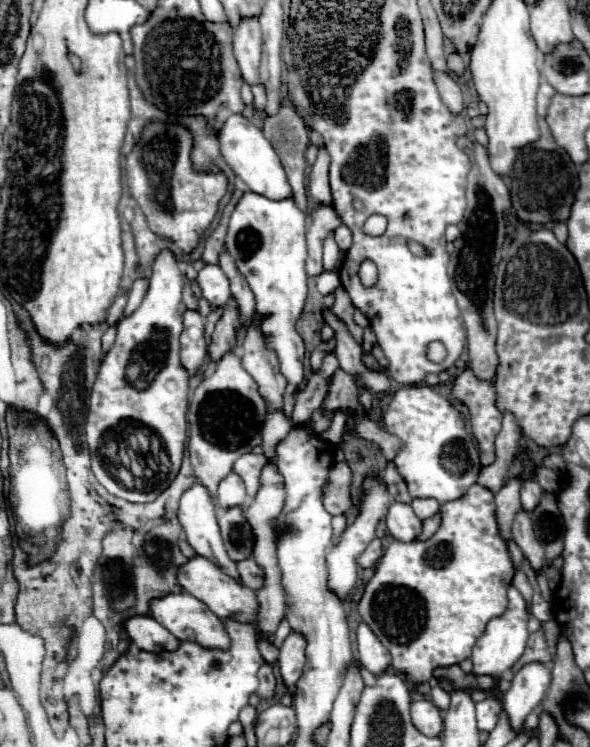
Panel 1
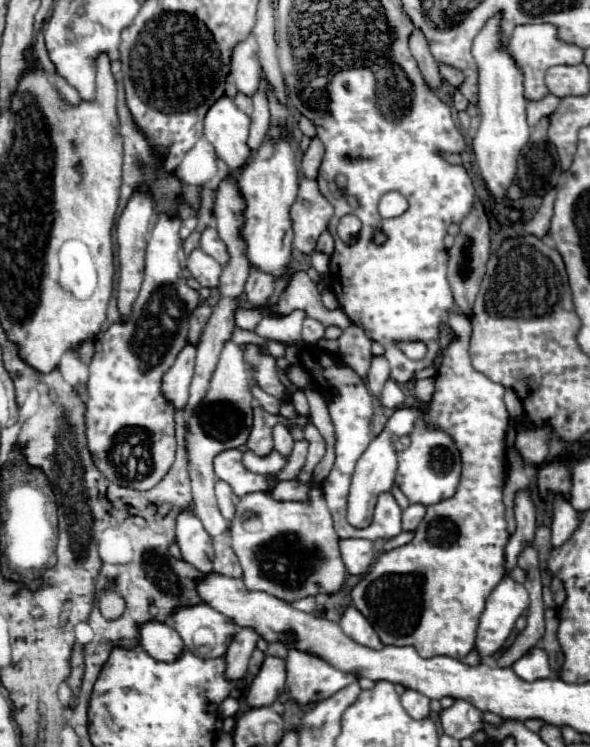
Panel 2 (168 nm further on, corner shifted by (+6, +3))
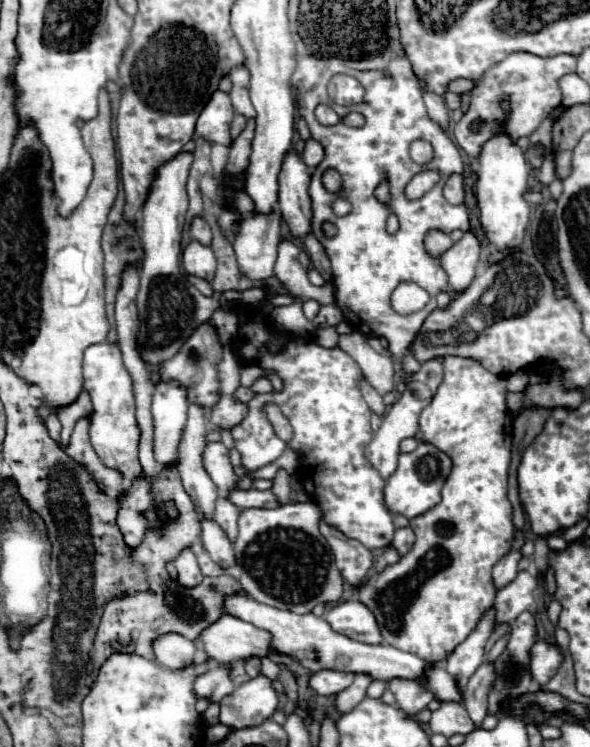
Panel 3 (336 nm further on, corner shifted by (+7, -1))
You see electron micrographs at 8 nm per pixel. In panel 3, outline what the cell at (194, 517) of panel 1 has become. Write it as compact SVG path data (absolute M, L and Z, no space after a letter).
M185 549L177 559L175 559L175 567L177 567L177 583L185 585L187 589L191 589L193 585L199 585L203 579L203 573L197 565L197 557L193 555L191 549Z

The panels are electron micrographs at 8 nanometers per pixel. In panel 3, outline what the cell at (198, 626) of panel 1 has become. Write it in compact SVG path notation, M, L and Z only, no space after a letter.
M227 613L201 633L199 643L207 657L221 665L277 653L271 645L269 633Z

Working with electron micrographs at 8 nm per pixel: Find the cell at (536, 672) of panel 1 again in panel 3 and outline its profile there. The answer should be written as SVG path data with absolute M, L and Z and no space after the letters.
M547 641L535 643L531 651L531 675L539 685L549 683L551 675L557 673L561 663L563 663L563 653L557 643L555 645Z

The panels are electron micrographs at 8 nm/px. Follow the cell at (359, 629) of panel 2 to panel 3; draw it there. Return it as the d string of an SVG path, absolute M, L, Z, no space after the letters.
M357 599L337 603L325 613L325 621L329 621L333 631L343 633L349 639L373 645L383 641L373 611L367 605L361 605L361 601Z

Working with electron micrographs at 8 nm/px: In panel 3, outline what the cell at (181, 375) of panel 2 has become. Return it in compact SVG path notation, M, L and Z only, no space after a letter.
M177 381L157 383L153 393L153 453L161 465L177 465L177 445L187 421L187 391Z

